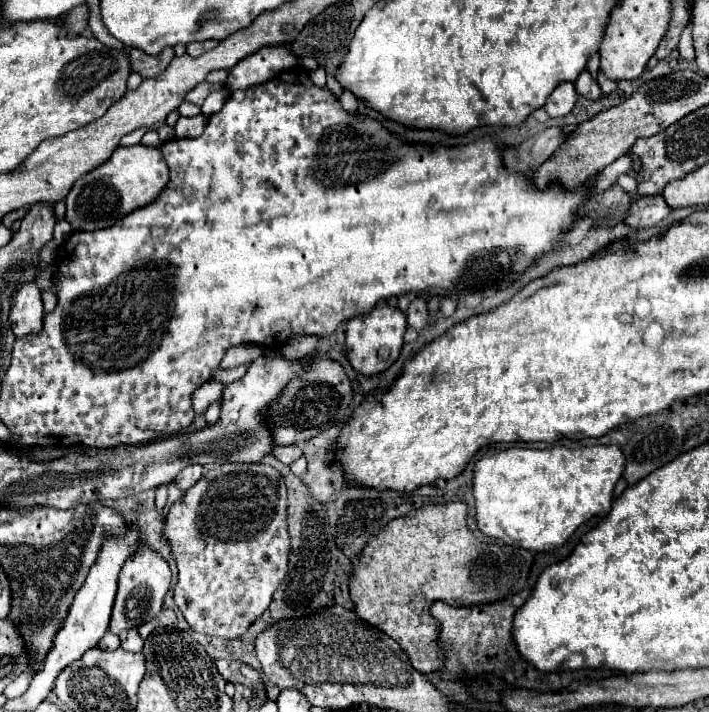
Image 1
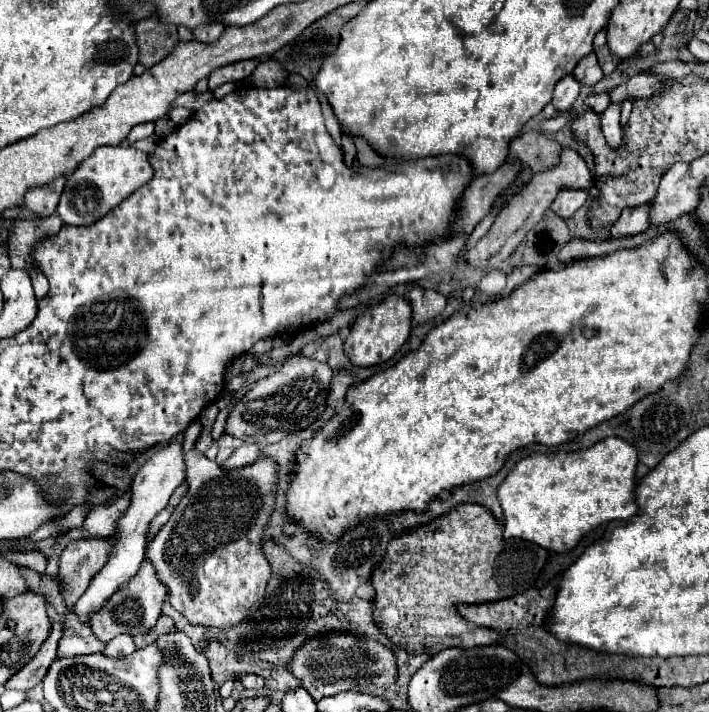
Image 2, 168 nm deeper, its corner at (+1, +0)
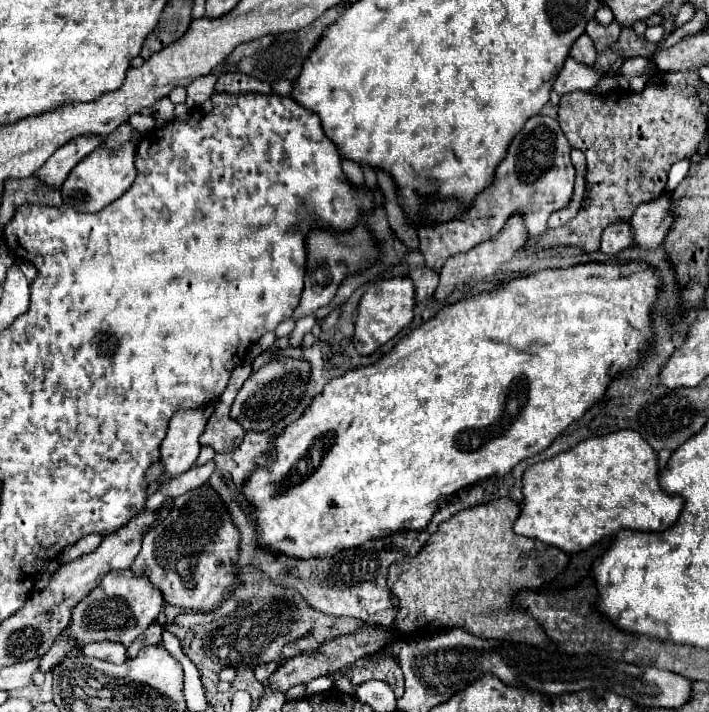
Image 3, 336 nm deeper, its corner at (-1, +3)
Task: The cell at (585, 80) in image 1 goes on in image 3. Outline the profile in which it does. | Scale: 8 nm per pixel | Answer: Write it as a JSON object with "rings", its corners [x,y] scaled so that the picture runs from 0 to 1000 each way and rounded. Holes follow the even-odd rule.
{"rings":[[[827,46],[818,49],[815,58],[810,58],[810,63],[804,69],[804,80],[812,83],[812,86],[818,86],[818,88],[838,91],[838,86],[841,86],[841,69],[838,69],[835,55]]]}

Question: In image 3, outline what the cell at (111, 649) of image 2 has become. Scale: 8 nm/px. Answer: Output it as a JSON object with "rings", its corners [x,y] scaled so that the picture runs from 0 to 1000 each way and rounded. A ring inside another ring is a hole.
{"rings":[[[127,903],[116,912],[118,920],[124,923],[135,923],[144,928],[155,928],[155,931],[175,931],[178,928],[178,912],[169,903]]]}

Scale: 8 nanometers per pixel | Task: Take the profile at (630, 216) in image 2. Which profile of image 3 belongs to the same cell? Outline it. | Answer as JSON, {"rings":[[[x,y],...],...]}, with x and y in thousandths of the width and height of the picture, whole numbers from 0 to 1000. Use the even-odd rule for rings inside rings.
{"rings":[[[883,310],[877,313],[866,313],[858,316],[855,324],[849,327],[849,341],[846,341],[846,353],[855,358],[869,358],[880,350],[886,350],[891,344],[891,327]]]}

